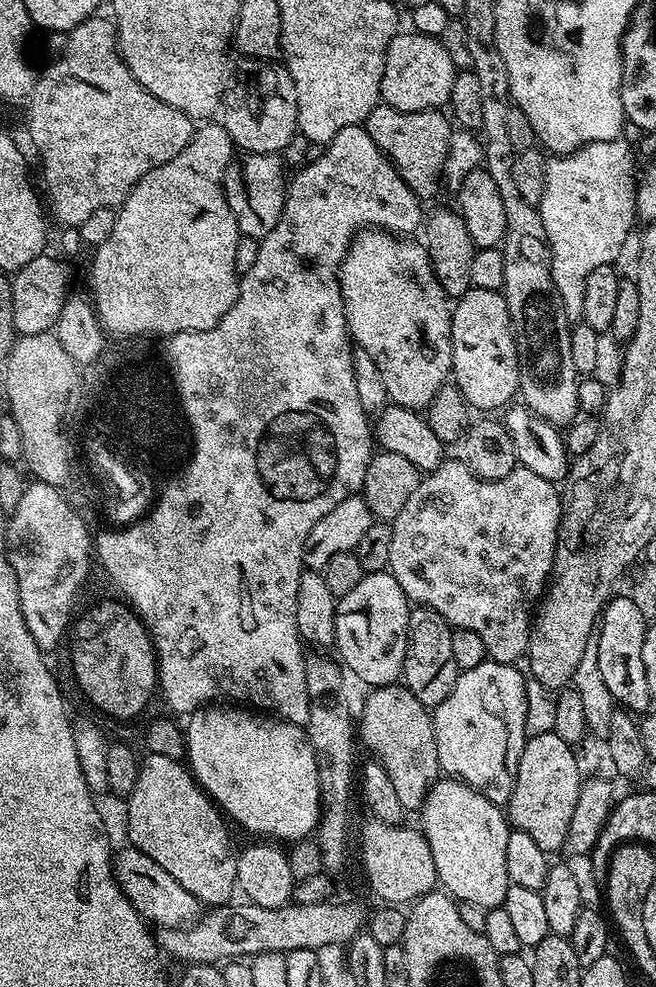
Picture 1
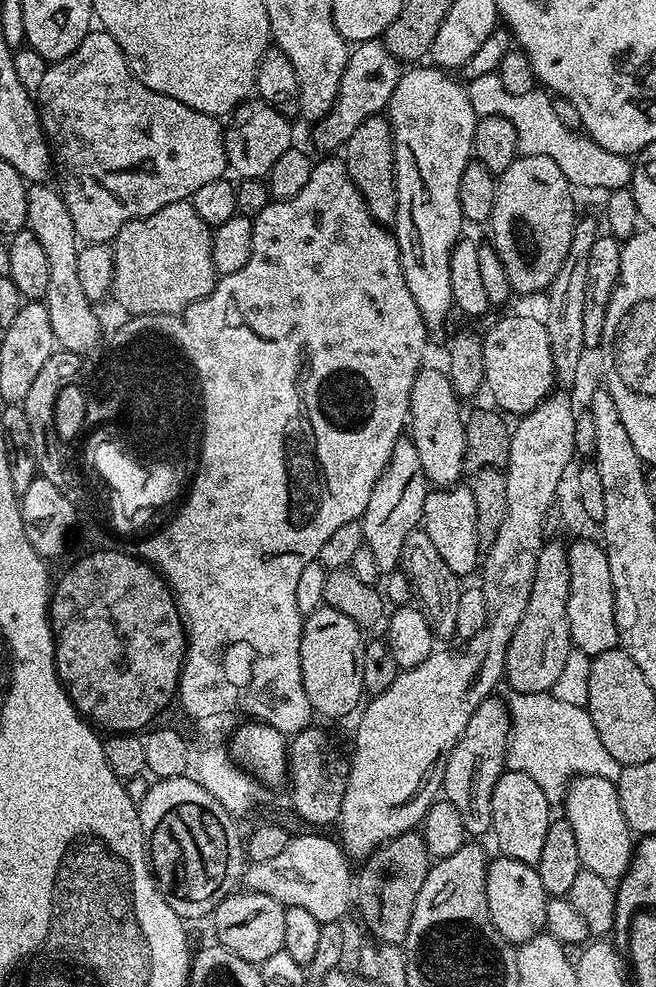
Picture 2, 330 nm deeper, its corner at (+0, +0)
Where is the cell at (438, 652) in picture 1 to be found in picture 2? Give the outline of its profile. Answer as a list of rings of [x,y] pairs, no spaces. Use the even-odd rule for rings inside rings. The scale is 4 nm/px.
[[[417,530],[406,538],[406,546],[402,546],[400,568],[410,581],[411,591],[420,601],[419,607],[424,613],[433,637],[437,641],[453,639],[456,636],[458,622],[458,598],[462,591],[462,580],[442,562],[442,554],[438,554],[438,546],[430,542],[430,534]]]

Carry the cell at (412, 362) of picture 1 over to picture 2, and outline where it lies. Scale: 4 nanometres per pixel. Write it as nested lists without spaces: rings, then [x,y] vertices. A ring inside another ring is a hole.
[[[421,367],[419,373],[413,380],[408,399],[408,419],[410,421],[410,435],[414,442],[414,447],[418,449],[418,458],[422,461],[422,470],[426,474],[429,485],[432,486],[451,486],[461,479],[460,475],[465,475],[464,450],[464,421],[465,417],[460,416],[461,397],[457,396],[451,380],[448,378],[447,371],[439,372],[436,368]]]

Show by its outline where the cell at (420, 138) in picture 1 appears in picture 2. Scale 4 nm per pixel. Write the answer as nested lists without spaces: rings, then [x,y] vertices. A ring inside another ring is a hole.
[[[383,115],[371,116],[350,134],[342,146],[342,163],[348,176],[358,186],[368,207],[368,213],[378,223],[392,226],[398,214],[398,194],[396,193],[396,143],[392,137],[392,125]]]

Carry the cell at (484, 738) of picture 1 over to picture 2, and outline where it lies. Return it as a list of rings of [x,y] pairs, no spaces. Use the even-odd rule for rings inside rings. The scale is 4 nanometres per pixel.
[[[496,699],[484,700],[478,710],[474,710],[470,722],[466,722],[466,730],[462,730],[462,738],[458,738],[454,750],[442,765],[443,799],[449,800],[454,810],[462,814],[462,826],[465,833],[472,838],[480,838],[476,836],[492,831],[490,798],[494,794],[498,778],[506,770],[508,759],[508,735],[512,733],[512,719],[507,703],[503,699]]]

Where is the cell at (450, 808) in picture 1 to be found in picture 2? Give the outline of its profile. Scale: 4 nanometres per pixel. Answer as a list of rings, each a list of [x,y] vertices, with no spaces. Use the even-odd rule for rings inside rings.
[[[497,855],[489,863],[486,874],[486,902],[488,913],[496,929],[508,943],[519,946],[528,939],[545,931],[546,906],[550,897],[538,878],[535,867],[511,860],[509,856]]]

